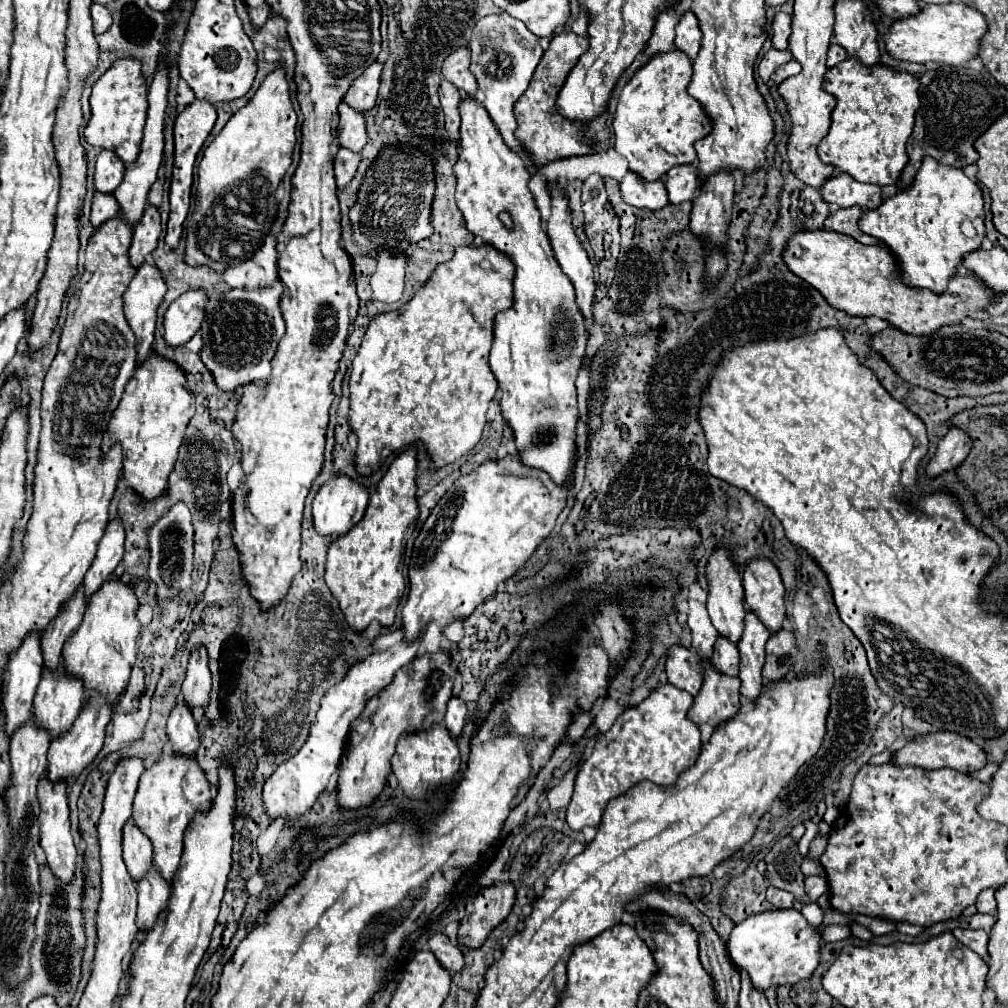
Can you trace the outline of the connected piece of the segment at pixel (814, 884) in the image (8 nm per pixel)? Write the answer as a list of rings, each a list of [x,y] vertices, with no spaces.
[[[806,876],[804,884],[806,884],[806,894],[808,894],[808,898],[812,902],[816,902],[818,896],[828,892],[828,882],[824,878],[820,878],[820,876]]]

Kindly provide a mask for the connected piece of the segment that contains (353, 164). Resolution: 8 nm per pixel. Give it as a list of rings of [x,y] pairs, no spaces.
[[[344,148],[338,150],[338,154],[336,154],[336,164],[334,164],[338,188],[344,188],[346,184],[350,184],[350,180],[354,178],[358,166],[360,166],[360,152],[344,150]]]

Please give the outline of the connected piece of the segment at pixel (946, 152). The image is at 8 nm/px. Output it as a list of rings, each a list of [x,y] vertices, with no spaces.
[[[940,66],[938,70],[922,74],[918,94],[920,108],[916,112],[916,126],[906,142],[906,152],[910,160],[902,170],[902,188],[912,184],[924,156],[930,156],[942,164],[956,168],[974,164],[978,160],[974,148],[976,138],[980,138],[980,134],[988,130],[988,126],[992,126],[992,122],[996,122],[996,118],[1006,112],[1002,88],[972,68]]]

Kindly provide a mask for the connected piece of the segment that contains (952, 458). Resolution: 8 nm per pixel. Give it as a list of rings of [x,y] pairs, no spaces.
[[[950,426],[948,432],[940,438],[938,452],[930,460],[926,472],[928,476],[938,476],[950,468],[956,468],[964,462],[968,456],[968,450],[972,448],[972,438],[966,430],[956,430],[956,426]]]

